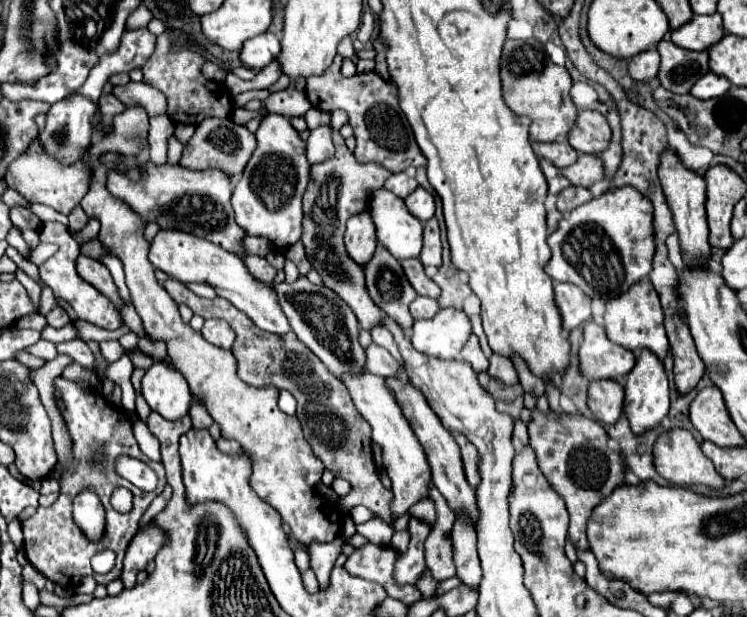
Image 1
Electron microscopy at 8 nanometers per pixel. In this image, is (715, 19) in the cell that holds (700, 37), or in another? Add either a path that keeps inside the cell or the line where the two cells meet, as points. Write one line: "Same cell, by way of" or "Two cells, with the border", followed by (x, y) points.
Same cell, by way of (706, 26)

